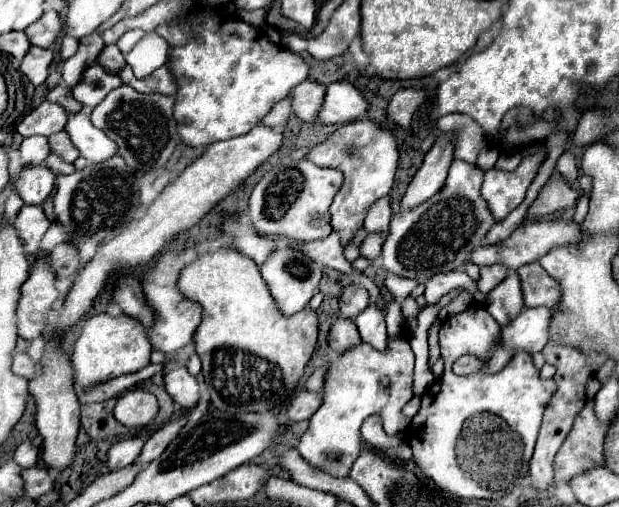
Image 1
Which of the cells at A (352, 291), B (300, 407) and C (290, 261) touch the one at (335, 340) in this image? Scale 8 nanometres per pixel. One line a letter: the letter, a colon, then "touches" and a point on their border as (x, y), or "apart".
A: touches (345, 317)
B: apart
C: apart

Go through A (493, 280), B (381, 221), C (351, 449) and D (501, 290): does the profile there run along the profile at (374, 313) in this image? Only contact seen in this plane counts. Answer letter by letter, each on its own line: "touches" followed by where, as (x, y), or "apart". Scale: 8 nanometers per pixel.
A: apart
B: apart
C: touches (375, 347)
D: apart

